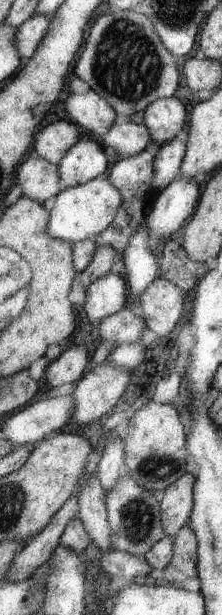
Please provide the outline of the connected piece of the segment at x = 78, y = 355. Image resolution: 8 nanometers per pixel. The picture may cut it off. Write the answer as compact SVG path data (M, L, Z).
M65 345L61 355L44 370L46 384L52 388L67 382L77 383L90 365L91 356L85 346Z

